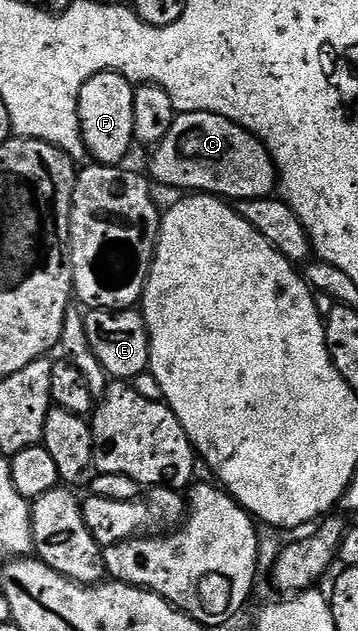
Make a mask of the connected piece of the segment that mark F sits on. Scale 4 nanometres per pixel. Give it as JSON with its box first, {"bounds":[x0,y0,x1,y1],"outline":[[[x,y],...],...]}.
{"bounds":[75,71,135,165],"outline":[[[104,71],[79,93],[79,101],[75,112],[75,123],[79,128],[79,138],[85,143],[85,150],[93,155],[98,164],[117,165],[129,151],[129,146],[134,146],[133,122],[135,121],[135,105],[133,104],[134,84],[128,83],[119,73]]]}

